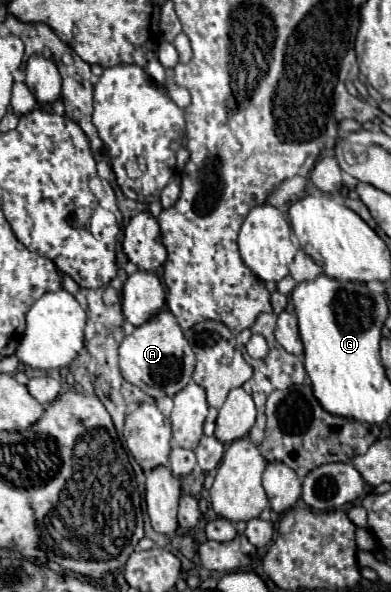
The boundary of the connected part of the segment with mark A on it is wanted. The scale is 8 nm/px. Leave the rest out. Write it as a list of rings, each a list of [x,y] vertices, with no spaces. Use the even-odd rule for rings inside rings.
[[[160,311],[150,321],[136,327],[132,335],[124,337],[120,343],[120,371],[128,383],[136,385],[154,399],[162,399],[166,395],[174,397],[190,383],[194,371],[194,351],[170,311]]]

